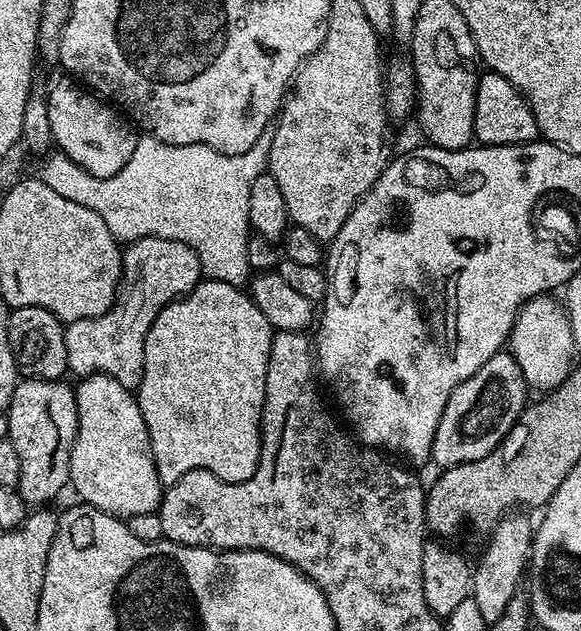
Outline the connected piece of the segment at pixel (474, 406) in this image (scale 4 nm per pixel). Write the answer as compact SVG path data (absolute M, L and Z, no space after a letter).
M511 351L496 352L450 394L450 402L446 402L446 410L442 410L442 418L434 434L432 460L440 463L441 469L446 469L453 468L455 464L481 460L496 451L526 407L524 392L526 385L522 370Z

